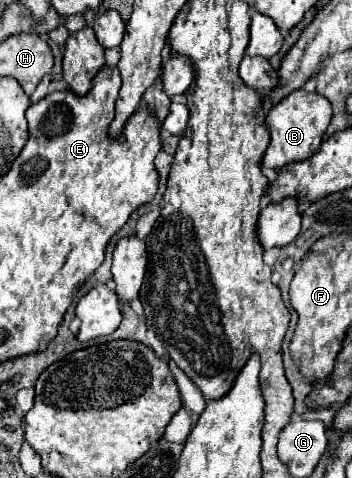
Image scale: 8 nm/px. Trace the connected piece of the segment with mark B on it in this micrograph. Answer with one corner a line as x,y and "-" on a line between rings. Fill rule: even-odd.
297,90
285,96
267,114
267,130
271,134
271,142
263,154
261,166
279,170
289,162
311,158
321,146
329,120
331,120
331,104
325,96
315,94
315,92
309,94
305,90

